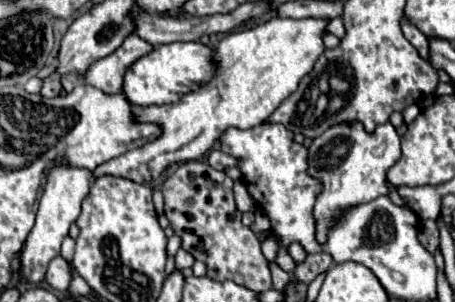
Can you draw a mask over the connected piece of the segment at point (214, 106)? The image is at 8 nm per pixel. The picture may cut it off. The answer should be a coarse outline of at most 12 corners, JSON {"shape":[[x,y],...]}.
{"shape":[[274,17],[214,47],[214,77],[134,109],[150,143],[98,165],[146,183],[260,125],[324,51],[326,19]]}

